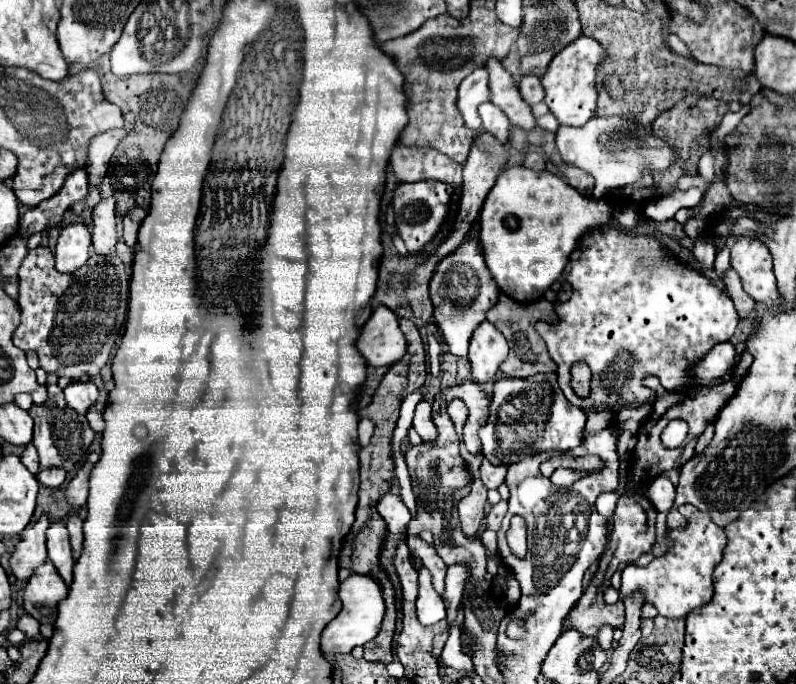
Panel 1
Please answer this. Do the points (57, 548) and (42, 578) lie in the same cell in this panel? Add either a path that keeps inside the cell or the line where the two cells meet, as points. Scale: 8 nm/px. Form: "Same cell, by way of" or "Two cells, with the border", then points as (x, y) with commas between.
Two cells, with the border (48, 559), (52, 561), (52, 564), (54, 564), (54, 566), (56, 567), (58, 574), (60, 574), (62, 580), (66, 583), (66, 586), (69, 587)

